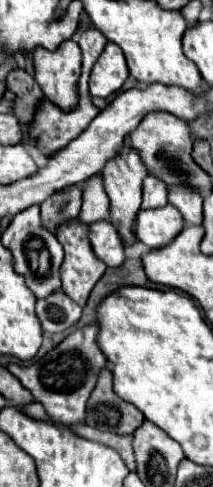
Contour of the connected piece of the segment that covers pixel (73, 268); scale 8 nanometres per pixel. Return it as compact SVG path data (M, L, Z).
M80 219L62 223L56 237L64 247L64 261L60 269L62 289L78 305L84 305L92 287L106 271L106 265L94 257L88 241L88 225L80 223Z

